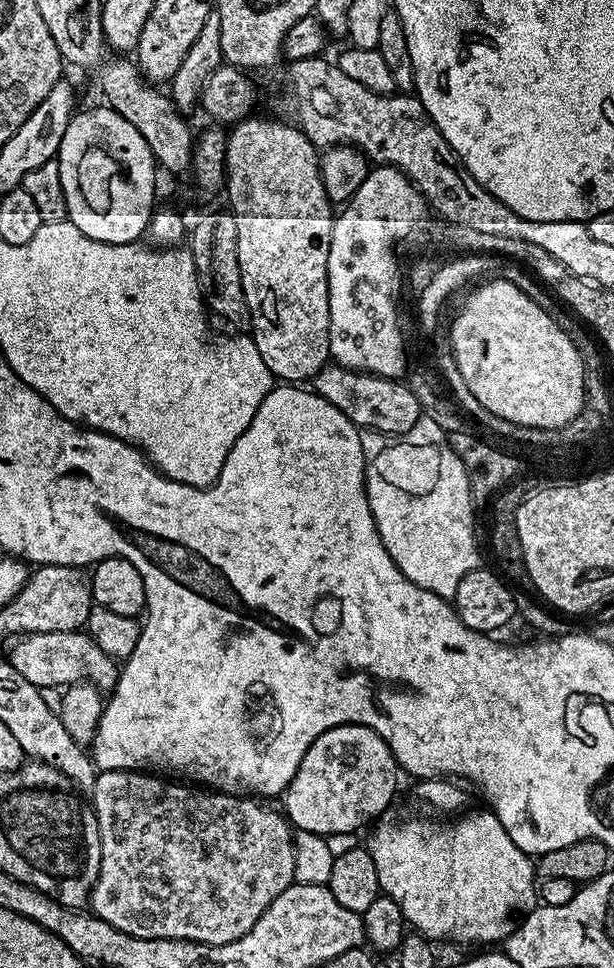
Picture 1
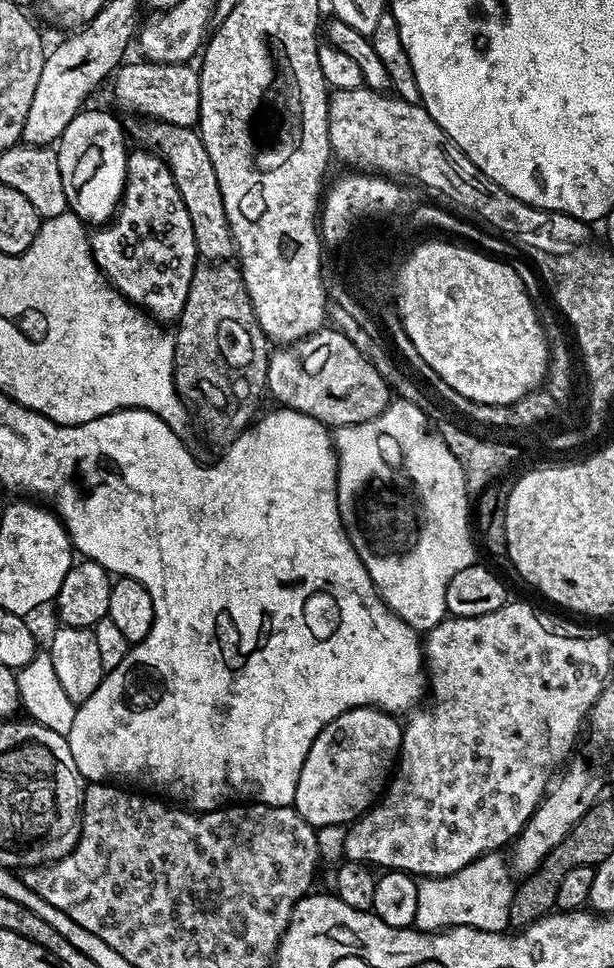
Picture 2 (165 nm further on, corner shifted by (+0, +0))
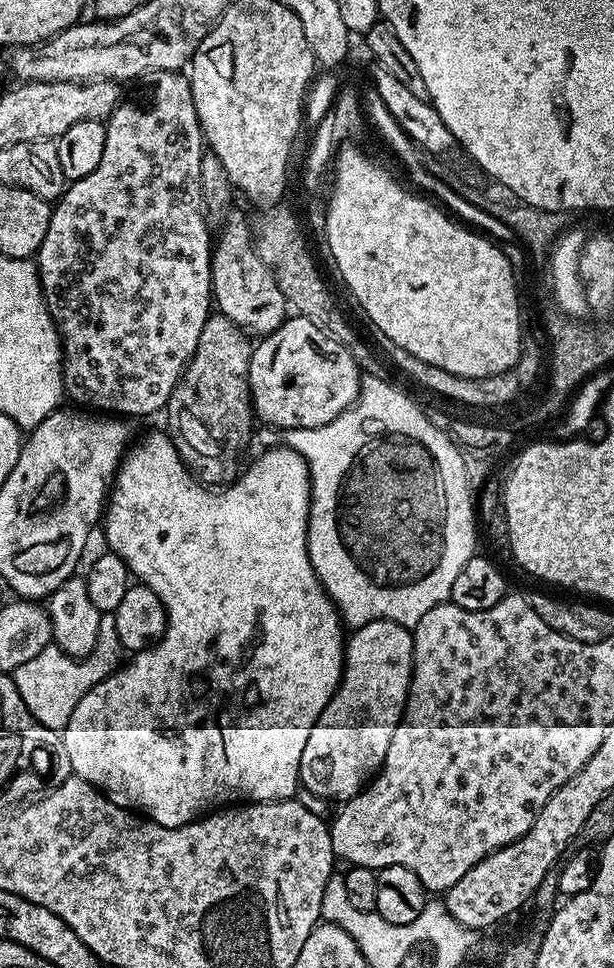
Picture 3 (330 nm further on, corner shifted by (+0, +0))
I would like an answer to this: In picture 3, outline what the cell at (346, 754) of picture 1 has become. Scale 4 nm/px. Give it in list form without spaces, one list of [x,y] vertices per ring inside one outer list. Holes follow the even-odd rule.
[[[375,620],[355,629],[347,637],[340,684],[310,730],[310,738],[306,738],[306,750],[302,750],[300,784],[304,790],[329,802],[343,802],[364,791],[384,764],[386,750],[390,750],[390,738],[394,738],[394,730],[404,715],[411,677],[412,632],[398,622]]]

